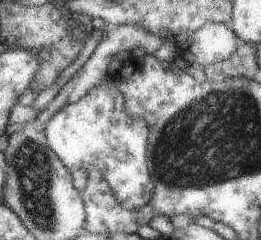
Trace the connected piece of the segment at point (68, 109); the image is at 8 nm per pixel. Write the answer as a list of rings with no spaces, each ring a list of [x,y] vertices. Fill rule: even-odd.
[[[114,76],[113,81],[103,81],[75,103],[62,107],[45,126],[46,140],[71,172],[97,167],[121,207],[141,209],[154,194],[154,183],[148,170],[148,126],[141,118],[130,118],[125,113],[118,81],[118,76]]]

